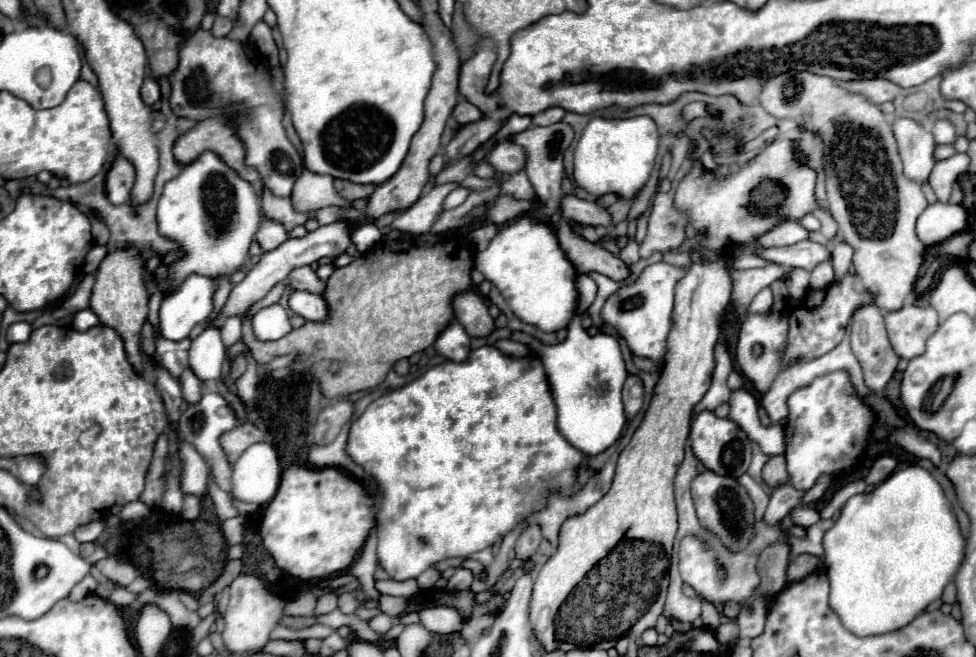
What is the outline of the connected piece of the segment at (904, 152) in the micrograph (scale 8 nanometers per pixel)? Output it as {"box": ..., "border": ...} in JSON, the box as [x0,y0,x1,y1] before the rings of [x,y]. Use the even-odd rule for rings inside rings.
{"box":[892,118,936,182],"border":[[[896,118],[892,122],[892,128],[894,136],[898,138],[898,150],[904,162],[904,176],[916,182],[926,182],[930,170],[936,164],[932,158],[932,152],[936,148],[932,132],[910,118]]]}

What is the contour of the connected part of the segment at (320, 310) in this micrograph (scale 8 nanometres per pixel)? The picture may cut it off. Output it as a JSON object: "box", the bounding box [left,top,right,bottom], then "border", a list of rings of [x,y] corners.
{"box":[288,290,328,320],"border":[[[294,290],[290,294],[288,306],[294,314],[300,314],[304,320],[324,320],[326,310],[328,310],[320,294],[300,292],[300,290]]]}

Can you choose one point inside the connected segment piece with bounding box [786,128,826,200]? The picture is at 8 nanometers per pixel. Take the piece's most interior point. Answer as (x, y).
(808, 148)

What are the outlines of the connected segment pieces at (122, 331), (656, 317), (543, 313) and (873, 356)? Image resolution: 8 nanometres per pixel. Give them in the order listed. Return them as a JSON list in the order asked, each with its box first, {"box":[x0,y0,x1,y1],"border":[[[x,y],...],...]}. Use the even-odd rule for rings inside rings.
[{"box":[90,248,148,372],"border":[[[136,248],[114,250],[110,252],[96,272],[96,284],[90,298],[90,310],[98,316],[102,326],[108,326],[118,332],[124,340],[124,350],[134,372],[142,372],[144,354],[140,346],[140,330],[148,318],[148,292],[146,292],[146,272],[140,252]]]},{"box":[602,262,686,362],"border":[[[656,262],[642,270],[636,282],[622,286],[618,292],[614,292],[604,308],[602,308],[602,320],[610,326],[614,326],[624,340],[628,342],[628,348],[642,358],[650,358],[656,362],[664,360],[666,354],[666,341],[672,326],[672,311],[674,308],[674,296],[676,282],[686,274],[686,268],[668,264],[668,262]]]},{"box":[474,216,576,332],"border":[[[526,216],[502,228],[486,250],[474,258],[474,268],[490,280],[514,316],[522,316],[526,324],[534,324],[544,332],[558,332],[570,324],[576,314],[576,268],[562,252],[556,234],[548,224],[532,224]]]},{"box":[850,304,898,392],"border":[[[862,304],[860,308],[854,310],[852,314],[852,330],[850,330],[850,342],[852,342],[852,350],[864,370],[864,382],[872,392],[882,392],[884,386],[888,384],[888,380],[892,378],[896,366],[898,366],[898,356],[890,346],[890,340],[886,336],[886,328],[884,328],[884,318],[880,308],[872,306],[872,304]]]}]

